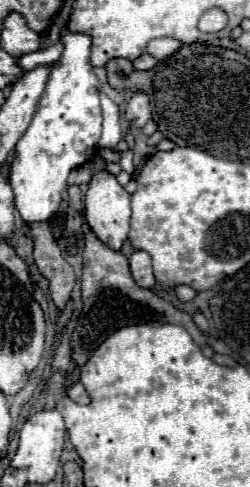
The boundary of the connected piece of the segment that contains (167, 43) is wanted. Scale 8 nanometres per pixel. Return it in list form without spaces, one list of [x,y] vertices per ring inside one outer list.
[[[156,38],[148,44],[148,54],[156,60],[164,60],[166,56],[174,54],[180,48],[180,42],[174,38]]]

